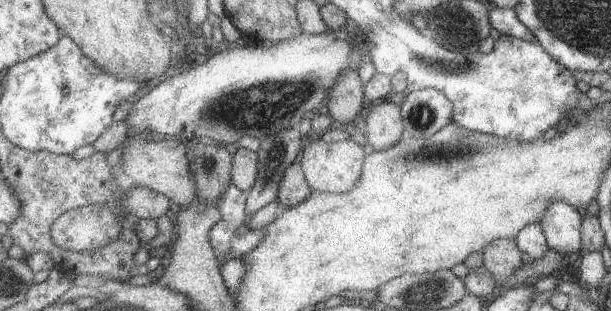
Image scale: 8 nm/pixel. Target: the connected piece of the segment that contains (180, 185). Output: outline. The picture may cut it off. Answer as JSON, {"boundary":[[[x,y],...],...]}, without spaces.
{"boundary":[[[131,136],[125,144],[125,156],[121,162],[123,172],[133,178],[135,186],[141,188],[151,188],[153,192],[165,194],[167,198],[171,198],[171,202],[175,204],[177,210],[185,210],[189,208],[197,196],[199,196],[199,182],[193,174],[191,168],[191,160],[189,160],[189,148],[185,144],[185,140],[171,140],[165,138],[163,142],[147,142],[143,136]]]}

